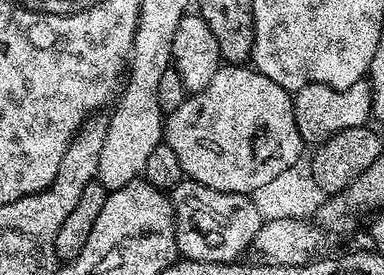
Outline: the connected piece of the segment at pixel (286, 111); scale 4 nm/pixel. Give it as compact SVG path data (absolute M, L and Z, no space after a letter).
M223 63L220 64L217 75L213 75L213 80L209 87L205 87L200 93L192 93L183 102L181 107L177 107L173 112L166 114L163 127L163 141L169 147L173 147L173 152L177 155L177 160L181 162L181 171L184 178L201 183L205 187L213 187L213 191L225 191L226 193L246 193L251 195L255 190L264 184L272 181L291 167L304 154L305 142L300 132L297 131L295 121L294 98L287 90L277 83L273 83L267 76L256 73L250 66L241 63Z

